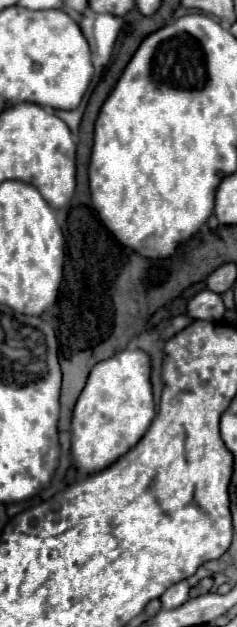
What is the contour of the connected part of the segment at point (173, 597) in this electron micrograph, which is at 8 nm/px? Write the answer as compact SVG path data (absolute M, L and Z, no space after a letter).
M182 580L182 582L170 586L170 588L160 596L162 608L166 608L166 610L174 610L174 608L182 606L182 604L190 598L188 592L190 592L190 586L188 586L186 580Z

